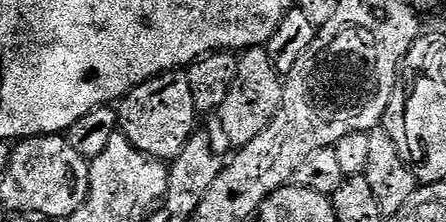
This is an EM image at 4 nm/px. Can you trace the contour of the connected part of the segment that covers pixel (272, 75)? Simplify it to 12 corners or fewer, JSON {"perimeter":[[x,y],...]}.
{"perimeter":[[267,48],[243,50],[218,111],[232,147],[262,135],[282,103]]}

